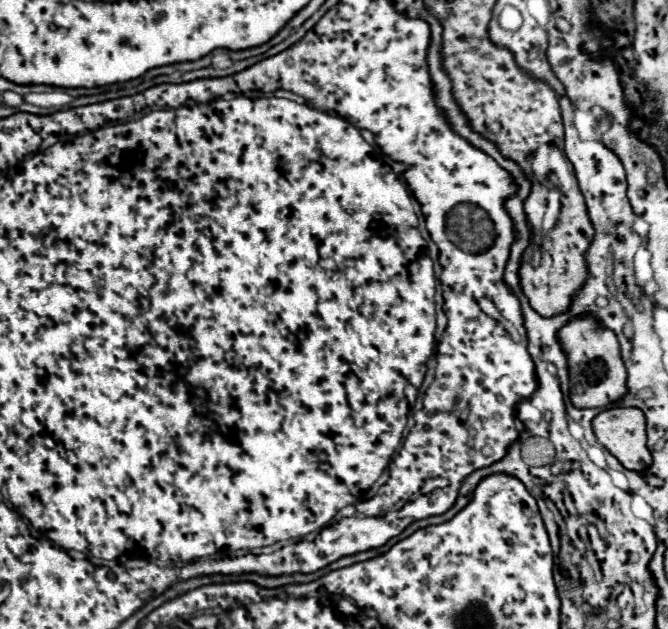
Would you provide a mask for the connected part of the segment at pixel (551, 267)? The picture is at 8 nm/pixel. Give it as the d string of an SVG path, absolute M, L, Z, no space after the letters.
M580 196L576 200L568 202L568 208L564 204L560 218L556 222L556 228L544 236L542 240L542 262L538 270L530 270L528 264L528 254L524 258L524 266L520 268L520 282L524 288L524 294L528 296L532 308L544 316L552 318L556 314L568 312L572 300L576 298L578 290L584 288L588 280L588 264L586 264L586 250L594 240L594 226L590 222L590 216L586 212L586 204L582 202Z

